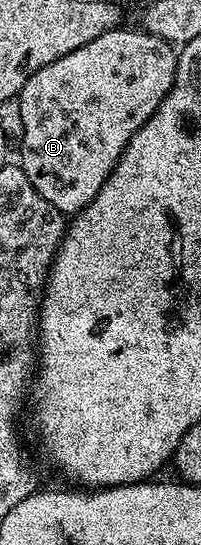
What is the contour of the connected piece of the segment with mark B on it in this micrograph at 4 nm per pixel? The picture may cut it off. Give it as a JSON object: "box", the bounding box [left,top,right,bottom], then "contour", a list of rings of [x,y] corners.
{"box":[18,28,178,216],"contour":[[[119,28],[104,32],[104,36],[96,36],[96,40],[92,40],[92,44],[84,44],[84,48],[76,48],[76,52],[68,52],[68,56],[60,56],[60,60],[52,60],[52,64],[37,70],[24,84],[22,91],[18,93],[20,116],[24,120],[24,136],[20,140],[22,171],[26,173],[28,180],[32,180],[32,188],[36,188],[36,192],[40,192],[40,196],[44,196],[44,200],[48,200],[48,204],[55,206],[64,216],[79,214],[88,204],[92,204],[92,200],[100,192],[100,188],[104,188],[108,176],[116,168],[124,148],[130,143],[134,133],[158,111],[158,106],[164,100],[164,96],[168,96],[168,92],[173,88],[176,80],[178,56],[175,47],[169,42],[146,33],[141,28],[126,29]]]}

